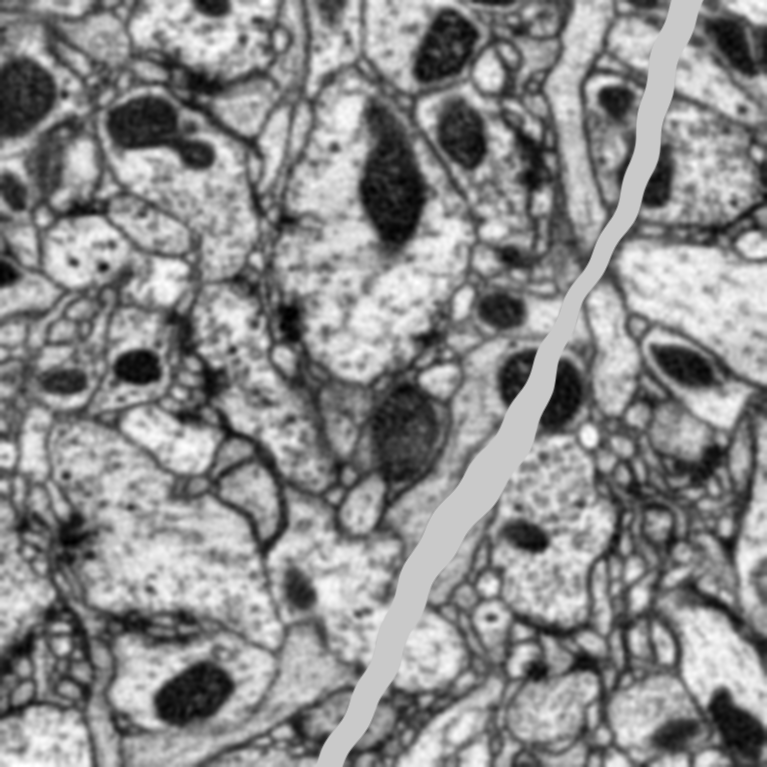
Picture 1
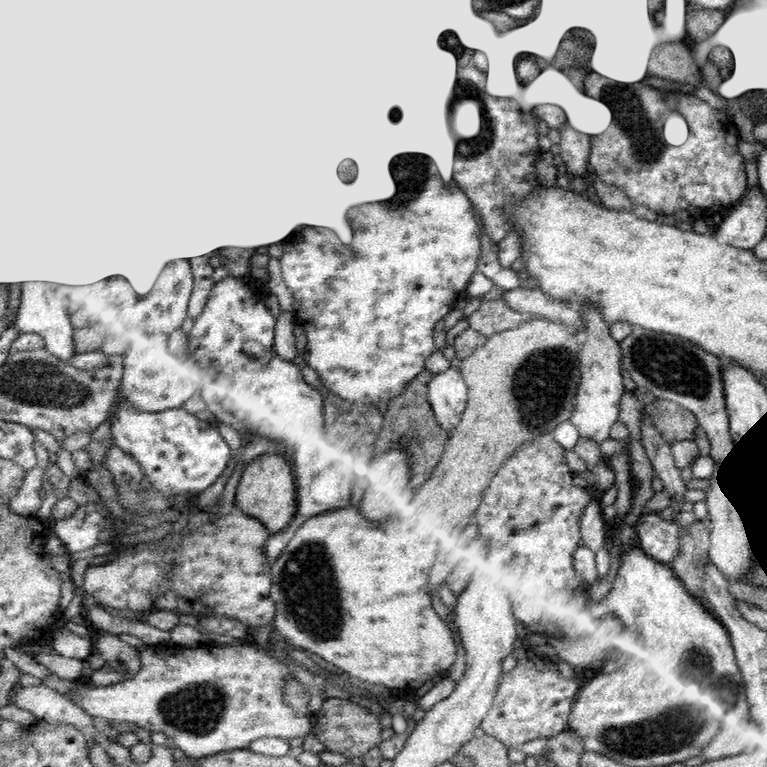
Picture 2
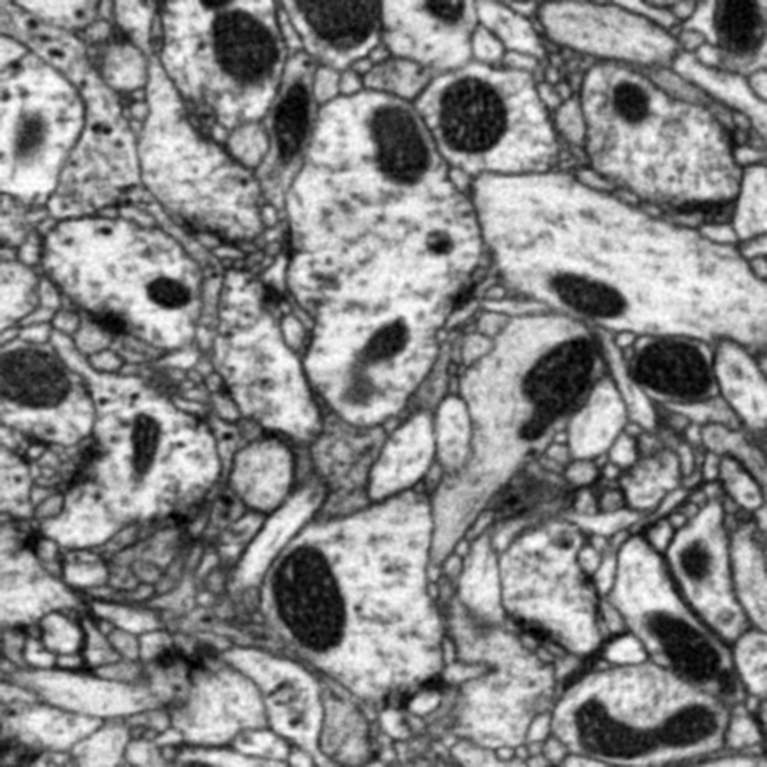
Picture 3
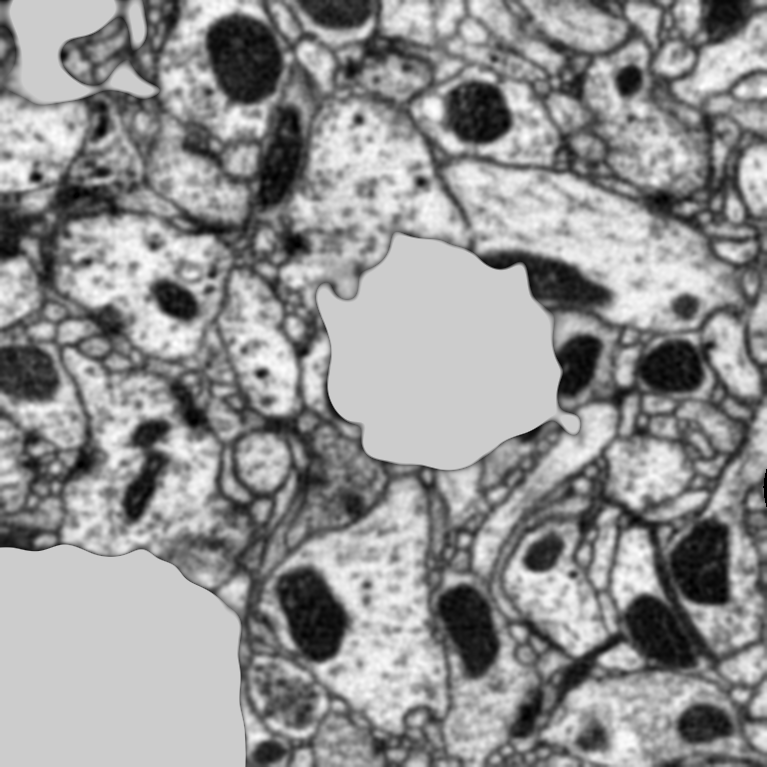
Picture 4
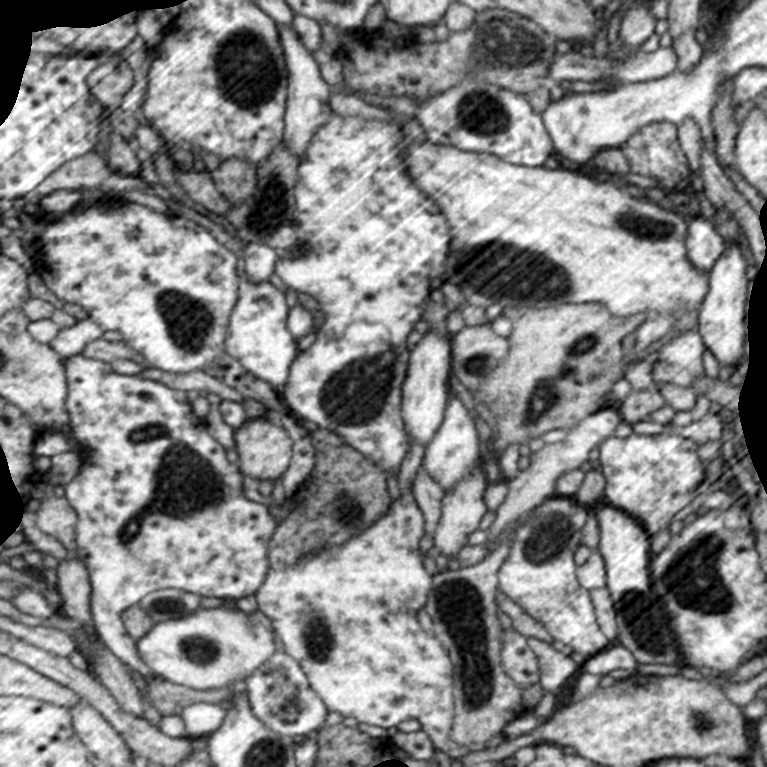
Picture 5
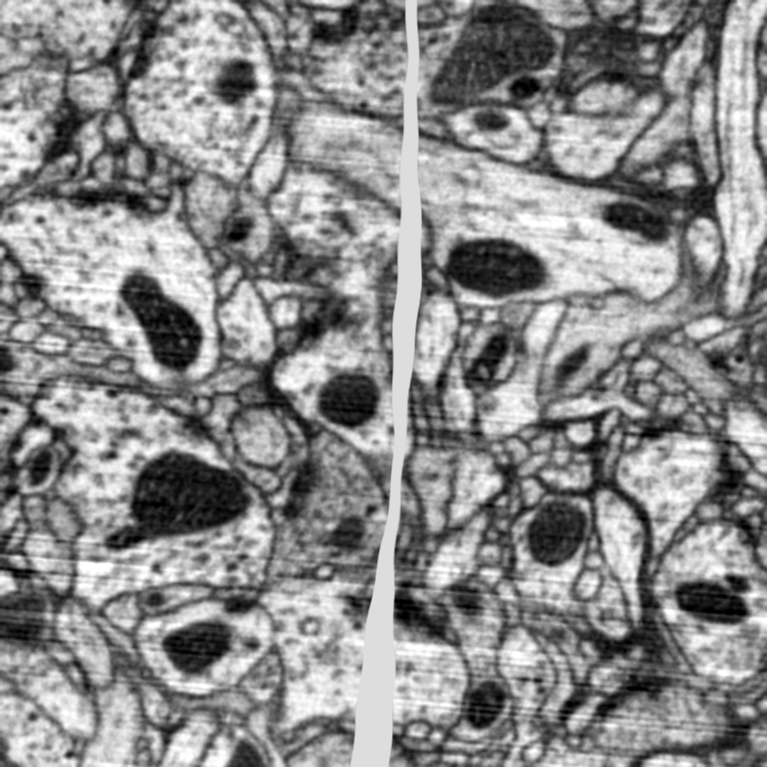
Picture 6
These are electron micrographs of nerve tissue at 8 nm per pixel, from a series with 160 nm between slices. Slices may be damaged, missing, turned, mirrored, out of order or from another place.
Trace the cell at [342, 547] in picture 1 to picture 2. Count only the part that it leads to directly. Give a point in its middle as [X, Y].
[357, 592]

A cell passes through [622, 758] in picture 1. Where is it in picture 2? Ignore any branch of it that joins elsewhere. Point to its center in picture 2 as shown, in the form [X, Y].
[593, 764]

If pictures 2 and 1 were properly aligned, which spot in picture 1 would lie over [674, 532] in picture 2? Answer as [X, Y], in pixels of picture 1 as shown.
[692, 541]

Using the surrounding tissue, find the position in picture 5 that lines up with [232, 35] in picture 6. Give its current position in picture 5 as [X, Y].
[250, 36]

